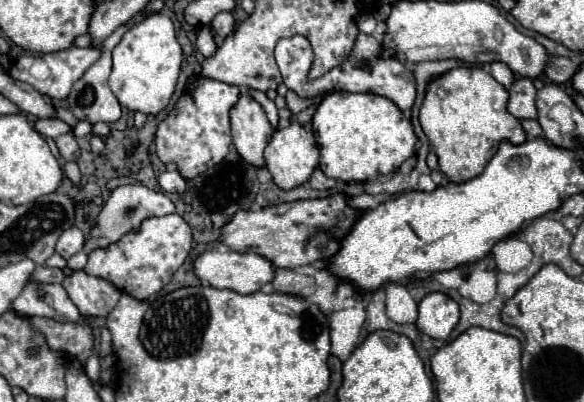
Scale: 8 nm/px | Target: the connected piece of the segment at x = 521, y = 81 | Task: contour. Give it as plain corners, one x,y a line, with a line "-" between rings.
517,78
513,82
513,86
509,88
509,104
507,104
507,110
519,118
519,120
525,120
525,118
537,118
537,108
535,108
535,86
529,78

